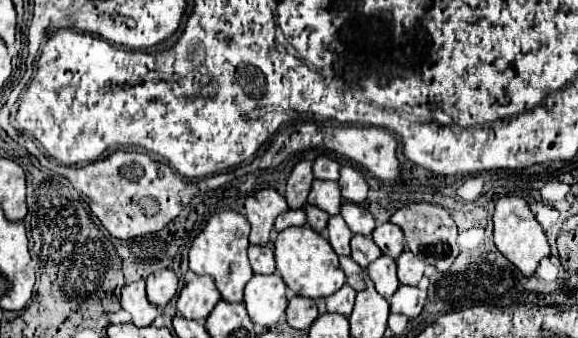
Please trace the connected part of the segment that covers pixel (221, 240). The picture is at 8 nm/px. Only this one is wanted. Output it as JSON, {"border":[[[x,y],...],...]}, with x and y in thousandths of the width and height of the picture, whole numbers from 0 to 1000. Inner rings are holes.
{"border":[[[384,624],[363,642],[353,683],[336,707],[329,731],[329,802],[336,802],[339,814],[363,814],[374,831],[384,885],[398,896],[419,891],[422,849],[439,814],[426,754],[429,689],[433,689],[433,660],[422,636],[408,624]]]}

